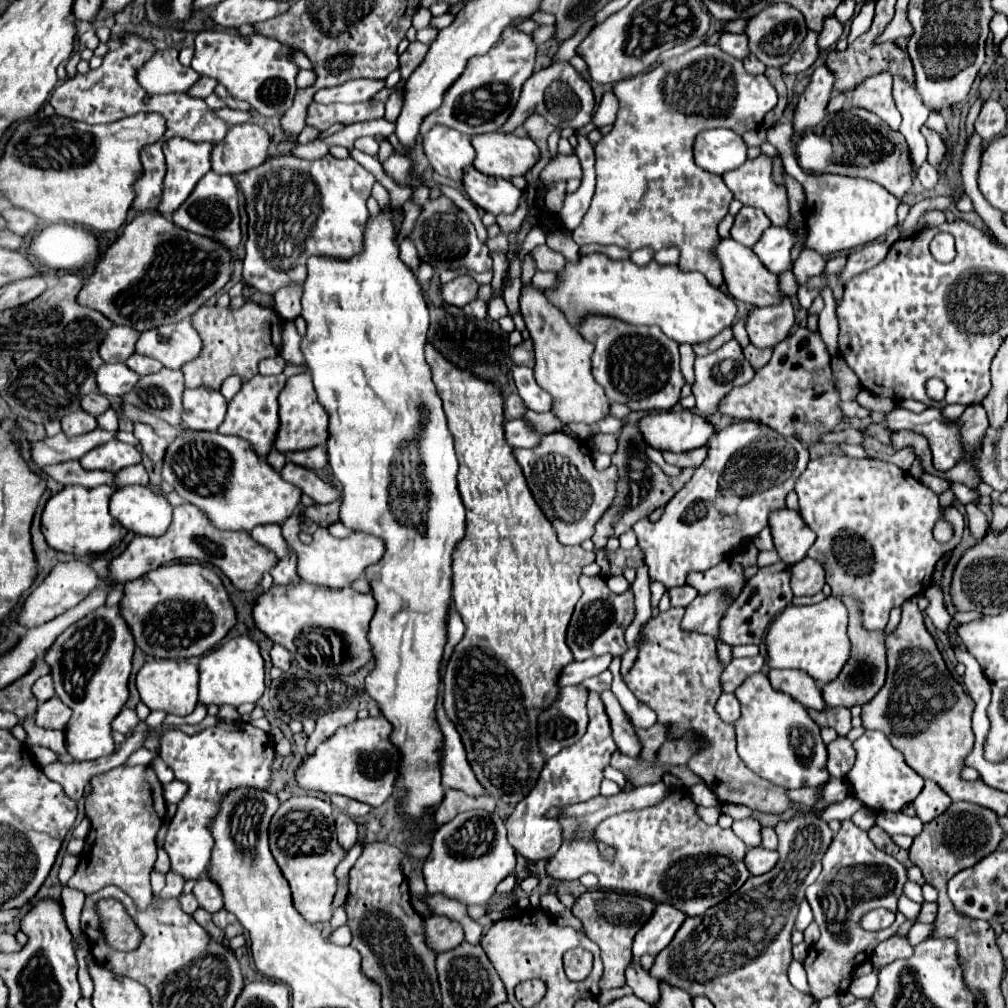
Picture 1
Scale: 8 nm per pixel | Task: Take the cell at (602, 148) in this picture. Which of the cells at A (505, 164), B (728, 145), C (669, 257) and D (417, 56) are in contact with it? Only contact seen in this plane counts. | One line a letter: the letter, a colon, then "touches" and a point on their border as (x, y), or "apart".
A: apart
B: touches (693, 146)
C: touches (673, 247)
D: apart

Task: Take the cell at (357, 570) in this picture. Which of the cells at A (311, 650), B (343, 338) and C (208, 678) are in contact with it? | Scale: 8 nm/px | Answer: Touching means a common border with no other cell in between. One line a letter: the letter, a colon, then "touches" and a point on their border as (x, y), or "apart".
A: touches (324, 585)
B: touches (384, 548)
C: apart

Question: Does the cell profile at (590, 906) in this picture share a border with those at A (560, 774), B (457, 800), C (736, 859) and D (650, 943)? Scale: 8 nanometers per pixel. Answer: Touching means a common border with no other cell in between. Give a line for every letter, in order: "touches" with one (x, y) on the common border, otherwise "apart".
A: apart
B: apart
C: touches (629, 892)
D: touches (639, 930)

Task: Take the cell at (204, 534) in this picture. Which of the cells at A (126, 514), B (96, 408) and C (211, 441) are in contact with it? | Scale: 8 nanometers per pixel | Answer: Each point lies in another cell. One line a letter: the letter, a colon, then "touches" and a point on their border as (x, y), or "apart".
A: touches (160, 535)
B: apart
C: touches (211, 522)

